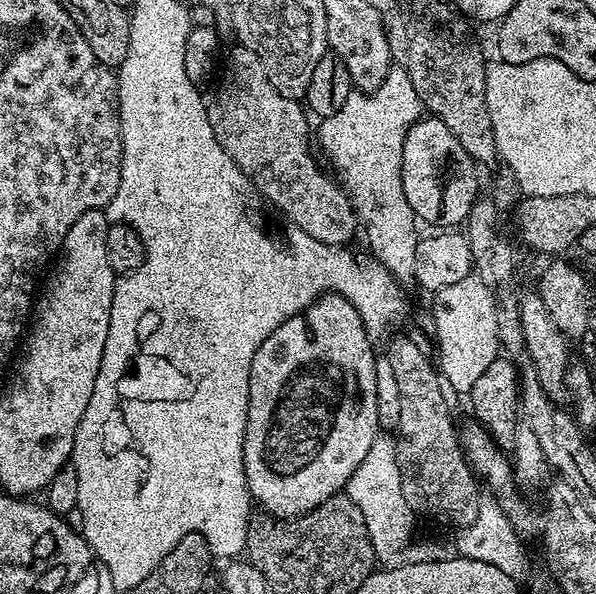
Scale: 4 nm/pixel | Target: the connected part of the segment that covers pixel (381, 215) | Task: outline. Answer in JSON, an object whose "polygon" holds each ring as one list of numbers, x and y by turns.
{"polygon":[[395,65,387,72,385,81,381,81,378,89,370,93,352,93,337,109,337,113,326,116,323,123,317,127,317,143,323,146,333,166,339,170,343,178,342,190,347,192,351,200,351,208,355,211,355,218,367,230,367,243,371,246,370,254,381,265,392,269,398,267,414,268,417,245,421,238,420,232,415,232,417,216,405,201,405,193,401,185,401,161,403,160,403,146,409,129,424,114,424,105,416,102,415,95,411,94,411,81,409,73,405,73,402,67]]}

